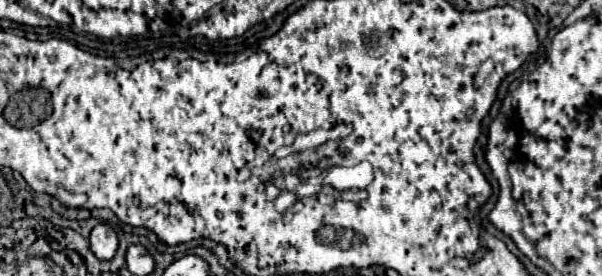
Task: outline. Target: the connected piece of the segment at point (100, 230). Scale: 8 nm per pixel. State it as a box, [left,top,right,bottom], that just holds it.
[90,224,118,260]

